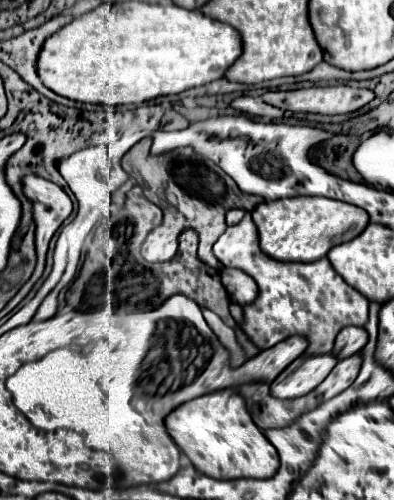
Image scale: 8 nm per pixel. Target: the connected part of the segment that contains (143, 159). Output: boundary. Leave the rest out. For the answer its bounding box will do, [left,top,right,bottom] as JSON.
[122,138,262,266]

